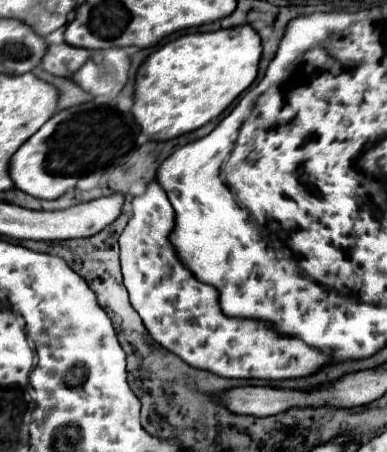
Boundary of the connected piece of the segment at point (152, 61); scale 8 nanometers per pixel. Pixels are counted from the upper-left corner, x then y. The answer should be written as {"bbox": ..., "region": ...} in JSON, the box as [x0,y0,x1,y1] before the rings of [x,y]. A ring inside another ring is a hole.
{"bbox":[131,24,263,140],"region":[[[249,24],[217,30],[217,32],[183,34],[177,40],[167,42],[157,52],[153,52],[139,68],[137,82],[135,82],[135,104],[131,108],[135,122],[153,140],[171,140],[205,126],[253,84],[259,72],[261,52],[263,52],[261,36],[253,28],[249,28]]]}

